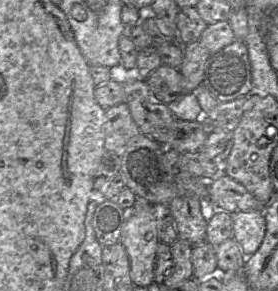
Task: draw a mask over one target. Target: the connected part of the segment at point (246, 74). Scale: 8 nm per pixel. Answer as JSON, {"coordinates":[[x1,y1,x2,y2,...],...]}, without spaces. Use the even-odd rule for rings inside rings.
{"coordinates":[[236,39,212,54,206,62,200,85,205,86,218,103,249,96,254,88,245,42]]}

